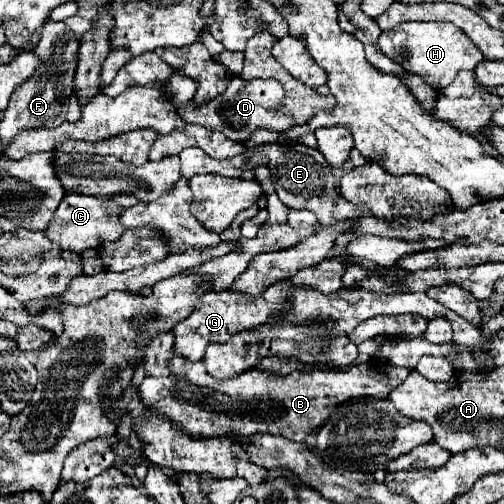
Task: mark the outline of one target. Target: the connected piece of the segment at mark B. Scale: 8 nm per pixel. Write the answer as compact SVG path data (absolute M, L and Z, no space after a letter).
M174 333L154 335L144 353L146 377L140 385L140 395L146 405L158 413L170 417L178 427L194 437L218 437L226 433L254 435L270 433L292 441L304 441L326 421L328 413L350 397L378 397L384 399L390 389L398 387L410 369L388 365L384 361L370 361L352 365L344 371L312 369L306 373L290 373L278 377L262 369L246 371L230 379L214 379L206 373L206 367L196 361L190 363L174 353Z

